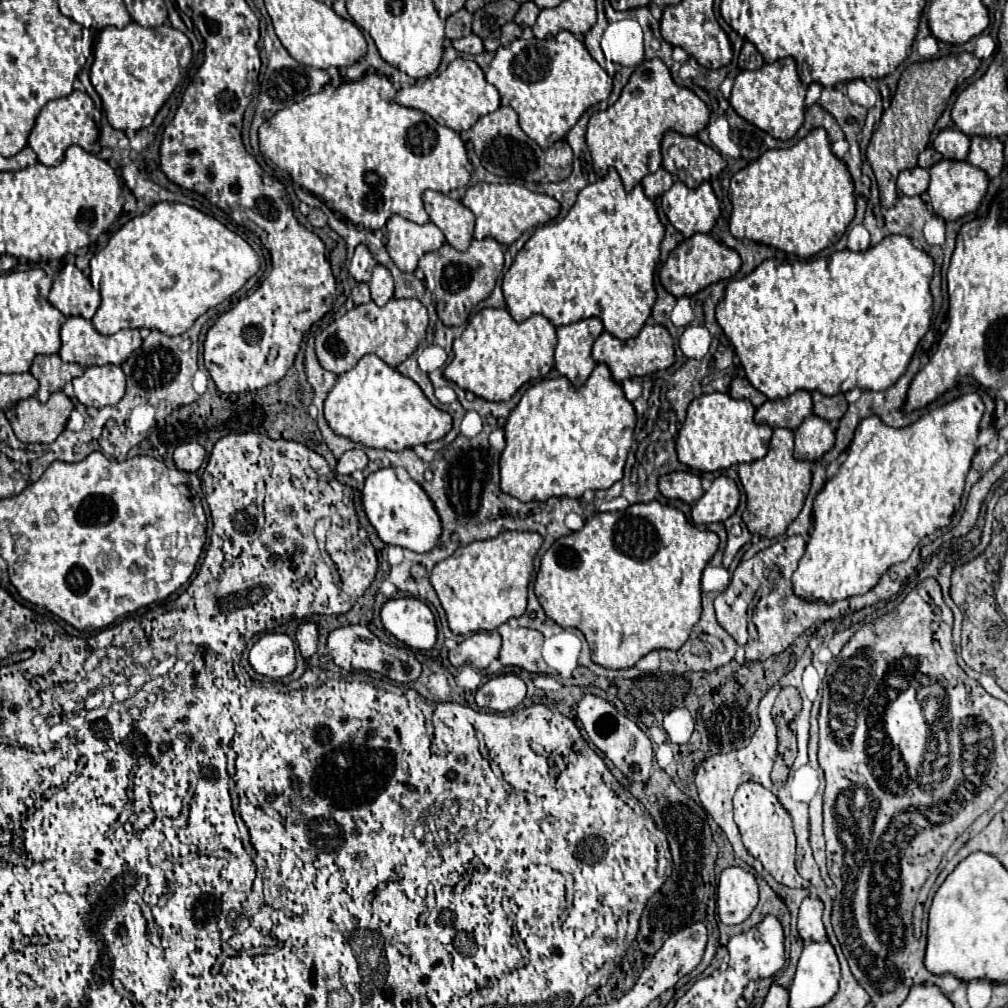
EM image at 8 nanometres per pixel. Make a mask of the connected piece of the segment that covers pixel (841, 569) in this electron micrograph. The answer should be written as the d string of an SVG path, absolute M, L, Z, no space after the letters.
M964 394L940 408L934 408L934 410L928 410L918 422L906 426L906 428L888 428L880 422L880 418L876 416L868 416L864 418L856 432L854 432L854 438L848 446L848 456L844 460L844 464L840 466L838 474L826 482L826 486L822 488L822 492L816 496L816 502L814 502L814 524L812 524L812 530L810 530L810 540L806 542L806 552L796 568L796 572L792 574L792 588L794 588L794 594L798 598L804 598L804 600L824 600L824 602L838 602L838 600L844 600L844 598L850 598L850 596L856 596L856 594L866 594L868 590L872 590L872 586L876 586L876 582L882 578L882 574L896 562L904 562L908 560L908 556L912 554L912 550L916 548L916 544L926 538L928 534L944 528L950 524L952 520L952 514L958 510L960 506L960 496L962 496L962 490L964 490L964 478L968 474L968 468L970 468L970 460L972 456L976 454L976 438L978 438L978 422L982 418L982 412L984 412L984 404L980 400L978 394Z

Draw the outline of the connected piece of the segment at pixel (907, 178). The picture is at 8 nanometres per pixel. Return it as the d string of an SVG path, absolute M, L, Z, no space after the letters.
M916 166L916 168L900 172L898 188L906 196L918 196L918 194L926 192L926 188L928 188L928 170Z

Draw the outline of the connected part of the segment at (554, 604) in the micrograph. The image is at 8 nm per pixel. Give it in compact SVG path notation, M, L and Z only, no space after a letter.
M660 502L634 504L622 512L604 512L586 520L580 532L558 538L542 556L534 594L546 616L562 628L578 628L592 650L592 662L612 670L632 668L652 650L678 650L700 620L700 576L718 550L718 536L698 530L686 516Z

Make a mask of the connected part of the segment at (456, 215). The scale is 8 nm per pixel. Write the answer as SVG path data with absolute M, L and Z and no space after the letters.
M434 190L424 192L424 206L430 222L442 230L446 242L456 250L468 250L474 234L474 214L462 202Z

